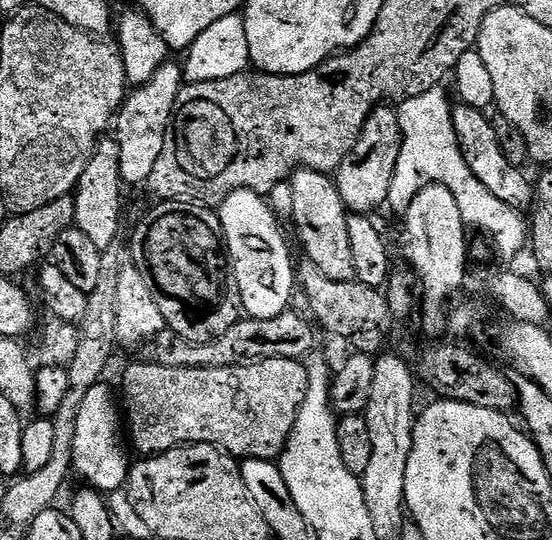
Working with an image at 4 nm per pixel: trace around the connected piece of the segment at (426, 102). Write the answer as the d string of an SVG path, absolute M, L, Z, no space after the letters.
M438 85L422 96L399 103L398 113L404 139L402 152L398 156L398 168L394 168L394 180L390 180L387 209L392 209L396 216L402 216L422 188L445 186L454 192L454 200L458 200L465 223L469 227L481 226L488 233L487 241L494 247L495 253L497 250L504 258L516 258L529 245L529 223L520 215L523 213L517 207L498 200L498 196L494 196L494 192L490 192L486 184L482 184L478 176L470 172L470 165L464 159L454 128L454 102L448 99L444 89L443 85Z

